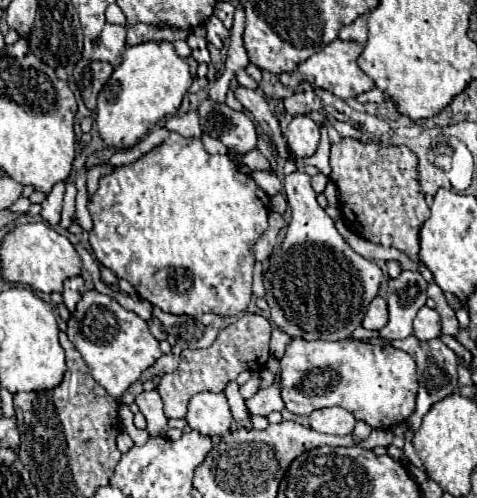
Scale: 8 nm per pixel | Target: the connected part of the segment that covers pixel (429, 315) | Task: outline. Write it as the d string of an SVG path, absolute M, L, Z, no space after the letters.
M427 305L419 309L415 321L413 321L413 335L419 341L431 341L441 335L441 323L439 313L435 309L429 309Z

